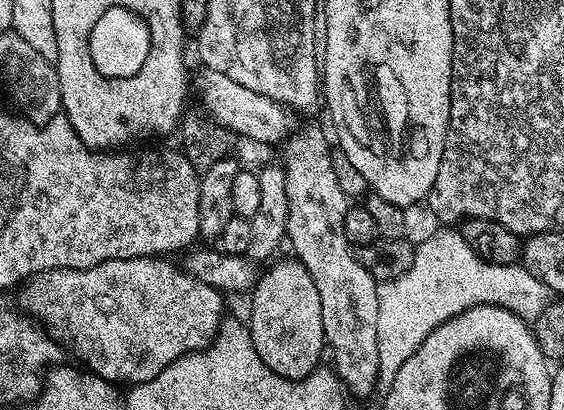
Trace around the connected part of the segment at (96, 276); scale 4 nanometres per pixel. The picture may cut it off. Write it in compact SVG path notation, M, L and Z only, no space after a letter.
M149 256L106 260L88 270L42 272L27 279L26 285L19 291L19 305L53 338L65 343L68 341L73 352L80 354L79 361L93 374L113 384L145 382L174 364L174 360L210 346L226 317L225 295L198 280L177 263L176 266L167 257Z

